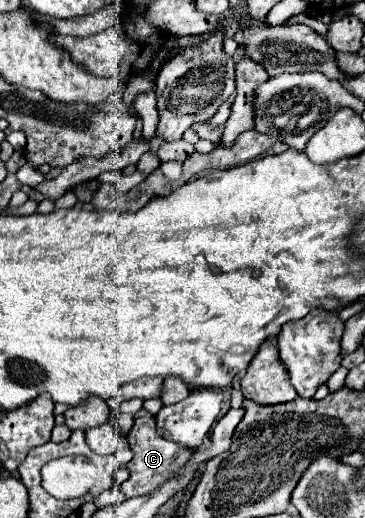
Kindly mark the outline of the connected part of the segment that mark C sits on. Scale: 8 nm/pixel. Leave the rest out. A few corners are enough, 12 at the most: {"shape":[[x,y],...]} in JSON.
{"shape":[[135,414],[127,436],[127,498],[153,492],[191,458],[165,440],[155,416]]}

